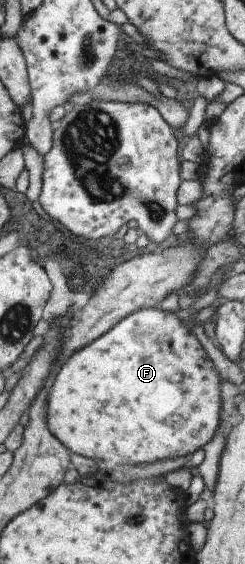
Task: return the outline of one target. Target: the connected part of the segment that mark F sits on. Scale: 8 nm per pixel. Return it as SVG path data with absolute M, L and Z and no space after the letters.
M142 307L134 312L128 313L124 318L115 322L101 337L89 342L82 349L75 351L56 370L54 378L47 390L47 427L50 432L63 443L70 452L80 454L92 460L104 460L114 464L146 464L146 462L158 462L168 458L180 458L196 452L202 448L211 438L220 422L220 395L218 385L218 372L214 369L212 362L206 356L202 346L196 341L192 334L178 317L177 312L167 312L158 307Z

